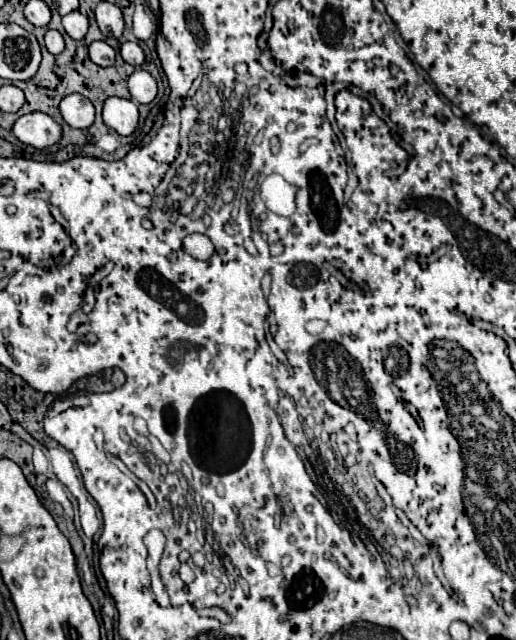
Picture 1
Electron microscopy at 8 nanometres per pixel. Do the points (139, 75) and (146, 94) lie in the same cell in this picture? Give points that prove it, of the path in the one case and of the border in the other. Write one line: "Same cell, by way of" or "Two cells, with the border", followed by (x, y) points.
Same cell, by way of (140, 86)

